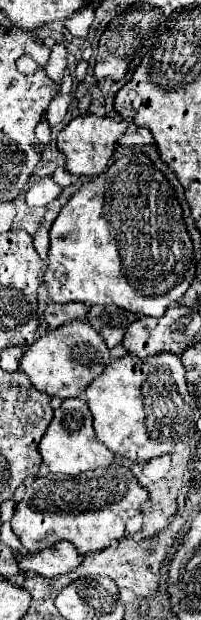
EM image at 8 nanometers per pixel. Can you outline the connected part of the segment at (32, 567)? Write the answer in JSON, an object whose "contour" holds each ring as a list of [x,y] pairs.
{"contour":[[[61,541],[45,551],[37,551],[37,555],[27,553],[19,561],[21,571],[35,571],[43,577],[57,577],[63,573],[69,573],[71,569],[79,567],[83,563],[83,555],[69,543]]]}

